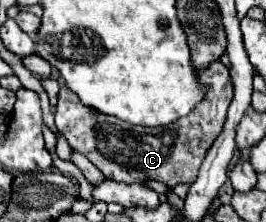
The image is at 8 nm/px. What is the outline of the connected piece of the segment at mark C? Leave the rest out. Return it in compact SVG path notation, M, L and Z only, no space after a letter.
M221 61L211 63L203 73L199 73L199 79L203 85L209 85L205 99L189 115L185 115L185 119L169 123L169 127L155 129L135 127L117 117L103 115L91 107L85 107L77 95L63 85L55 111L57 131L69 141L71 149L83 153L107 179L123 183L161 181L167 187L175 187L179 183L189 185L193 179L197 179L197 171L209 147L223 129L227 109L233 99L233 83L227 67Z

